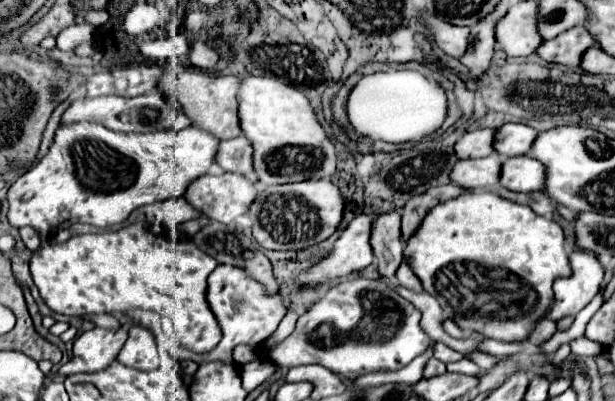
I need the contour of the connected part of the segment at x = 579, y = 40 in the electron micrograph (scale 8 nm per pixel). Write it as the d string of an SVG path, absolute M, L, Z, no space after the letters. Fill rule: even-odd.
M575 26L563 34L559 34L553 40L547 40L541 44L541 48L537 50L537 54L545 60L545 62L553 62L553 64L563 64L563 66L579 66L581 58L585 54L585 50L589 50L591 46L595 46L595 38L589 30L585 30L585 26Z

